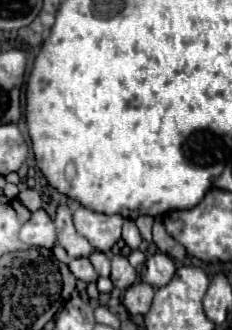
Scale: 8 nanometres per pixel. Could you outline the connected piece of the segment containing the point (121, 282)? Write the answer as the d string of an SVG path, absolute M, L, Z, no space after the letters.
M116 255L112 259L112 275L110 275L114 287L118 289L128 289L134 281L136 281L136 271L134 267L128 263L126 257L122 255Z

